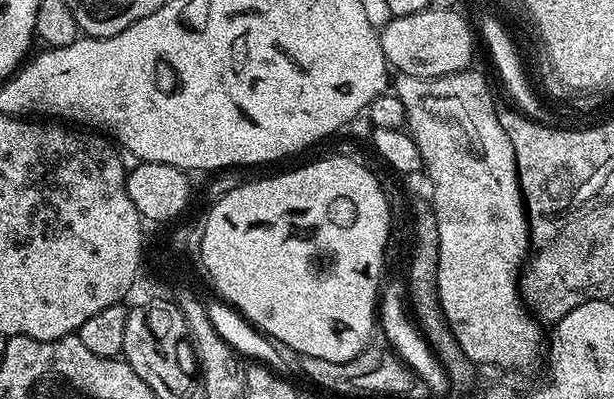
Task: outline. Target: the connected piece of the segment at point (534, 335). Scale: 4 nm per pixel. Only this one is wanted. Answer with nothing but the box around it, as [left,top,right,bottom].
[393,67,545,368]

